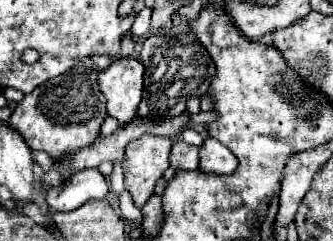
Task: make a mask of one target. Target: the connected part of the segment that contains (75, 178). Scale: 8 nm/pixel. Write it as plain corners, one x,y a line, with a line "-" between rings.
88,168
72,174
62,186
50,188
46,202
52,212
68,212
80,208
88,200
102,200
108,190
106,178
96,168

